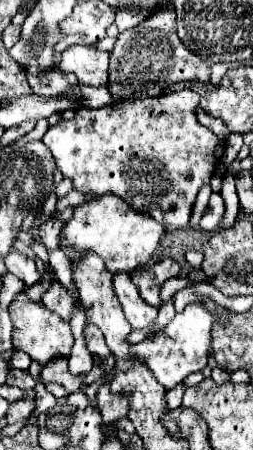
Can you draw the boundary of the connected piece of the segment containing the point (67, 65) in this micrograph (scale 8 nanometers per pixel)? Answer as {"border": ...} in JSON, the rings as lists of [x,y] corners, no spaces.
{"border":[[[72,46],[60,54],[59,66],[64,72],[74,72],[80,84],[108,84],[108,52],[98,52],[94,46]]]}

